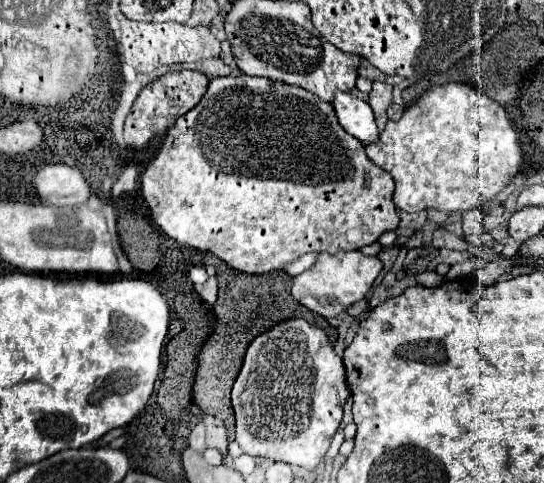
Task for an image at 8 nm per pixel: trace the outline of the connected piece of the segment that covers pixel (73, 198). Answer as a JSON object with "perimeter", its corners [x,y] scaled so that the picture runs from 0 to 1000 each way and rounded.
{"perimeter":[[[88,340],[63,364],[74,410],[99,427],[140,427],[162,418],[169,393],[151,356],[121,340]]]}

